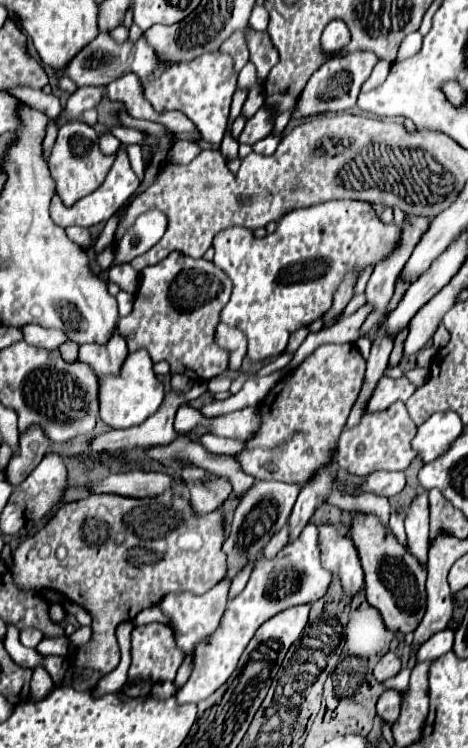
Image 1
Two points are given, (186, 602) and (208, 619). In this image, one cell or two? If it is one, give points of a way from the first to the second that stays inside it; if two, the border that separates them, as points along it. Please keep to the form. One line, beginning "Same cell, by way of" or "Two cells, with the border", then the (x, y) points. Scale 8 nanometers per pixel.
Same cell, by way of (194, 617)

